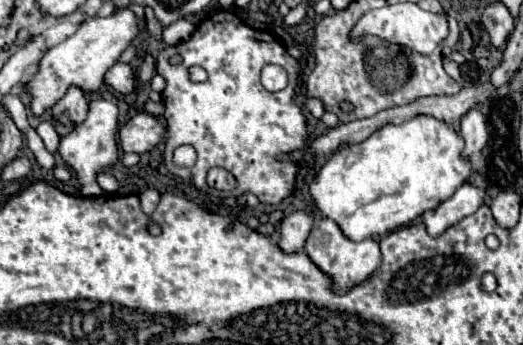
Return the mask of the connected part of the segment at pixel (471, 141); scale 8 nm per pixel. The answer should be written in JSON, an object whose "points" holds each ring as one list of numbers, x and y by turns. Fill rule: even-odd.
{"points":[[472,108,460,124,460,136,464,138,464,158,470,158,472,154,480,152,486,146,488,140,488,130,486,130,486,118,482,116,480,110]]}

